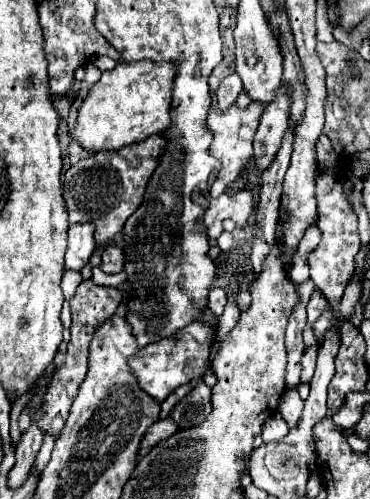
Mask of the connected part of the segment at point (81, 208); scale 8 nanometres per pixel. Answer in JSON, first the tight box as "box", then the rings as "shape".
{"box":[62,135,164,243],"shape":[[[150,135],[146,141],[132,143],[116,151],[100,151],[72,165],[62,183],[70,223],[94,223],[96,243],[108,243],[118,231],[122,231],[126,219],[140,207],[144,199],[144,187],[156,169],[156,159],[160,159],[160,147],[164,147],[164,137]]]}

